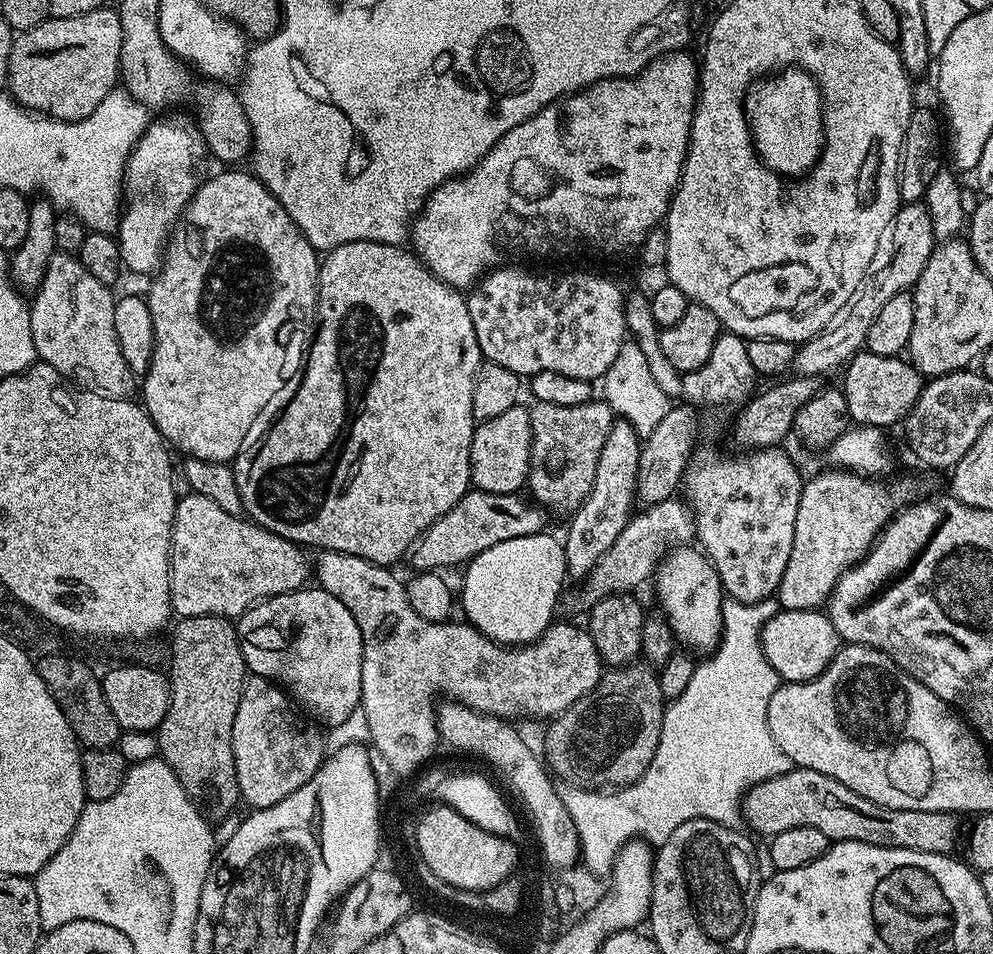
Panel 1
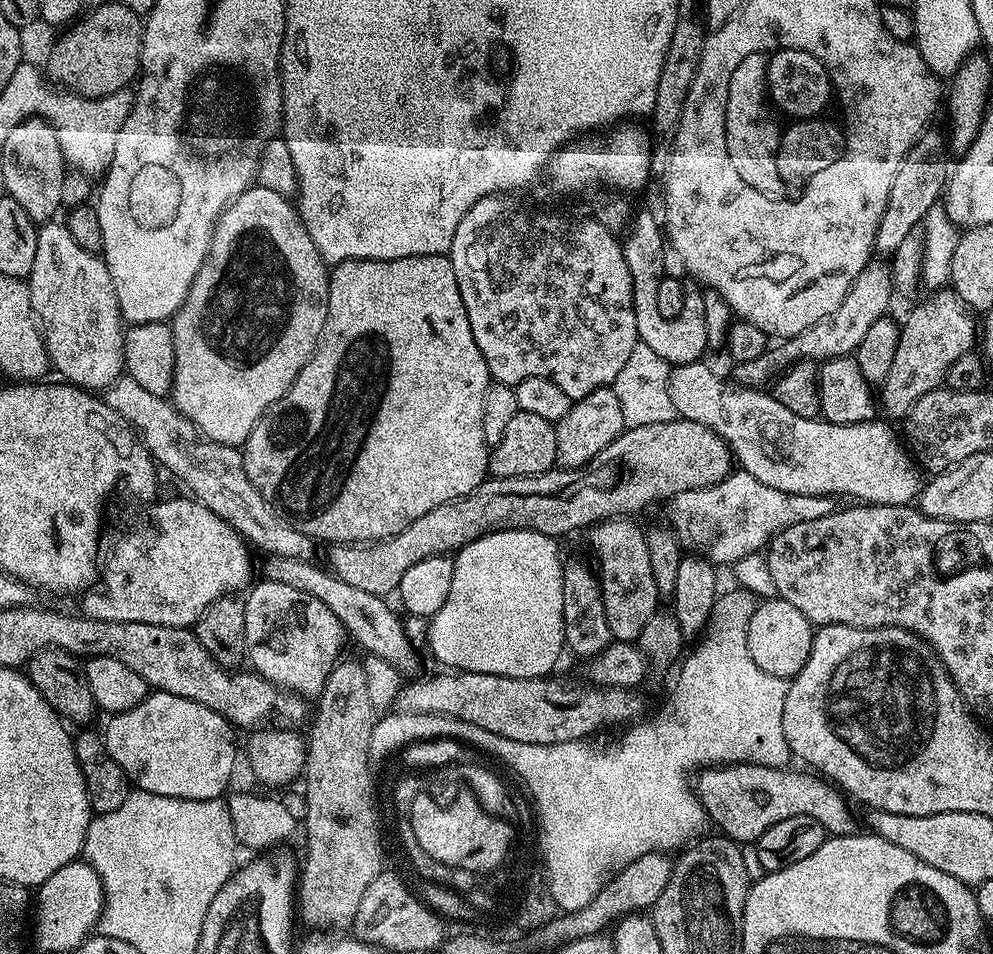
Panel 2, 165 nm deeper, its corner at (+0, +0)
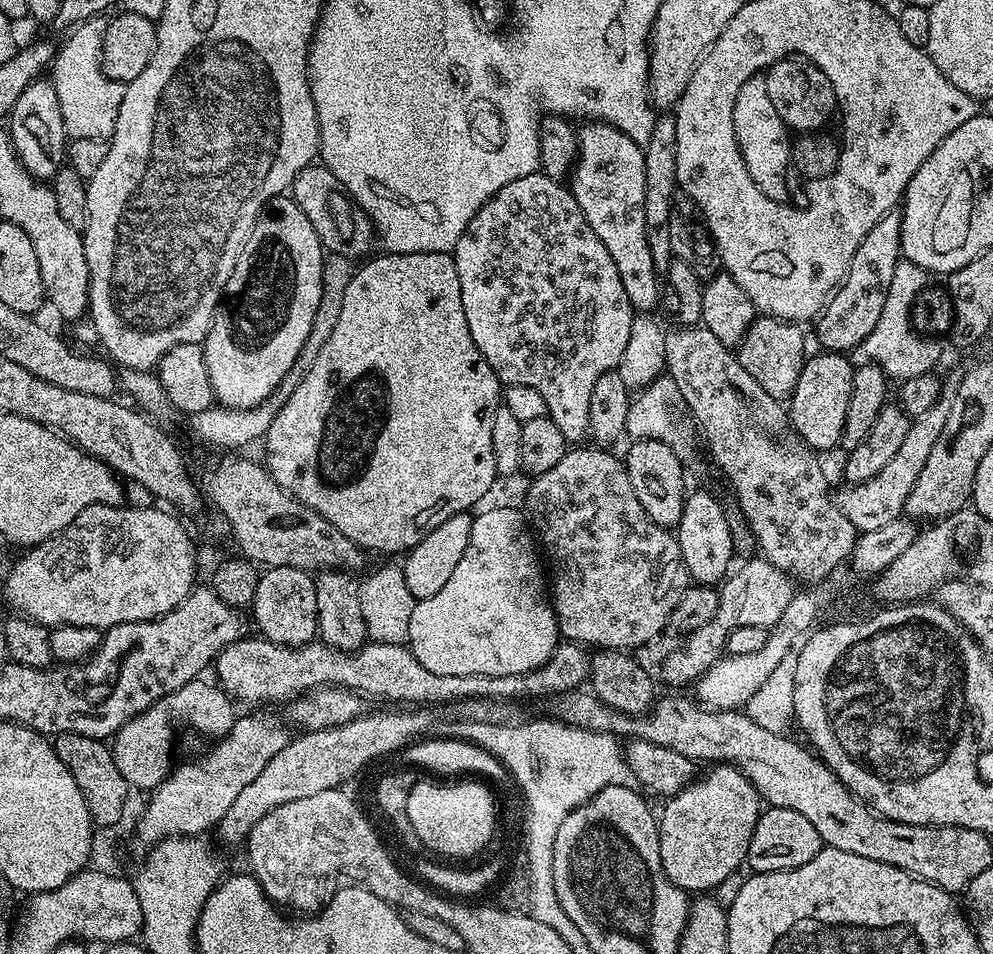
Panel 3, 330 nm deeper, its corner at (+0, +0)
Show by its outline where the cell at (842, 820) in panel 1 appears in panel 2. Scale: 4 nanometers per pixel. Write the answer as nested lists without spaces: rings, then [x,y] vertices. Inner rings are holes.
[[[751,762],[702,768],[695,773],[694,791],[704,807],[705,817],[711,823],[713,820],[728,839],[741,845],[751,845],[770,826],[782,822],[782,818],[814,818],[825,833],[833,836],[847,836],[857,831],[856,820],[848,809],[849,801],[839,788],[811,771],[788,771]]]

